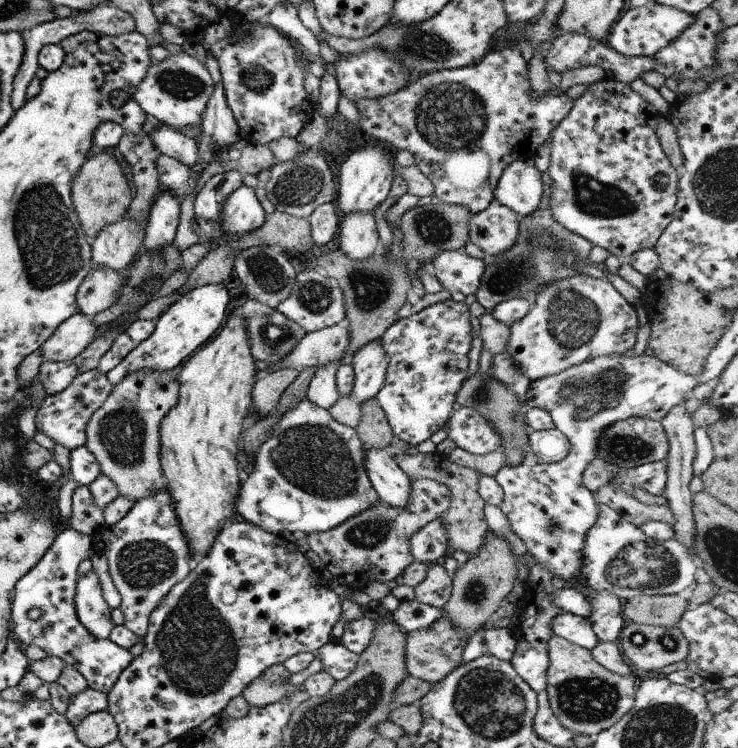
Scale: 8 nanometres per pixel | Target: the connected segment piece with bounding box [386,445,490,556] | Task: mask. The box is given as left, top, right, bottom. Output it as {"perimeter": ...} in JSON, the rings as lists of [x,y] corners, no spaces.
{"perimeter":[[[389,445],[386,449],[410,479],[432,479],[445,484],[450,489],[451,503],[449,509],[440,518],[447,528],[449,554],[452,551],[462,551],[468,556],[475,555],[490,530],[484,517],[485,500],[474,500],[474,486],[478,484],[482,475],[474,469],[458,466],[447,455],[437,456],[418,451],[416,453],[406,452],[403,454],[403,452],[398,452],[394,449],[392,445]]]}

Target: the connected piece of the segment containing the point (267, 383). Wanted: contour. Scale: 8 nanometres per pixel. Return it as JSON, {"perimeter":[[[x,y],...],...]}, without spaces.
{"perimeter":[[[290,367],[274,369],[267,375],[260,376],[253,384],[253,404],[256,411],[264,418],[278,404],[282,393],[299,375],[299,370]]]}

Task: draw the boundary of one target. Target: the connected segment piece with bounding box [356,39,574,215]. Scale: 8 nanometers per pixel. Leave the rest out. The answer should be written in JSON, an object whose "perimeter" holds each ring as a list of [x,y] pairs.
{"perimeter":[[[506,39],[492,40],[484,58],[473,65],[432,71],[396,92],[360,99],[356,102],[359,126],[367,139],[384,144],[394,152],[411,152],[420,172],[432,181],[434,195],[446,204],[466,207],[475,215],[495,198],[494,191],[504,169],[514,161],[534,158],[540,147],[548,144],[551,132],[572,110],[574,100],[566,92],[561,93],[560,86],[551,86],[546,92],[540,93],[542,99],[538,102],[532,100],[528,96],[532,90],[528,81],[528,68],[518,44]]]}

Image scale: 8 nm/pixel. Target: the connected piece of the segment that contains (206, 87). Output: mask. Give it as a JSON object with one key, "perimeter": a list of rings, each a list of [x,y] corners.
{"perimeter":[[[187,53],[170,55],[156,62],[135,92],[135,100],[142,110],[162,124],[178,129],[195,129],[201,126],[204,109],[212,96],[214,85],[206,67]]]}

